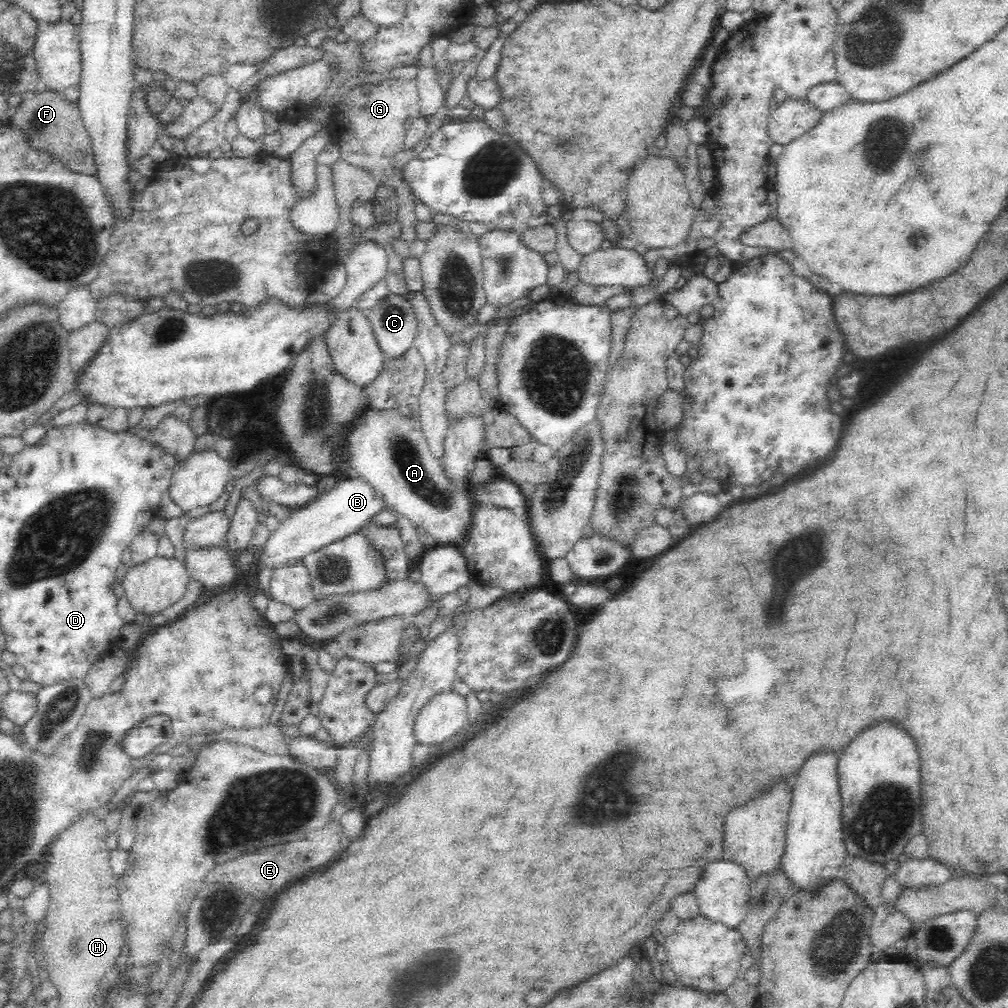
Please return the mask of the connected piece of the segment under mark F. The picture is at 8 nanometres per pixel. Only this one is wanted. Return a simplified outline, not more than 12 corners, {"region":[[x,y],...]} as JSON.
{"region":[[31,92],[10,112],[36,148],[95,174],[77,101]]}

